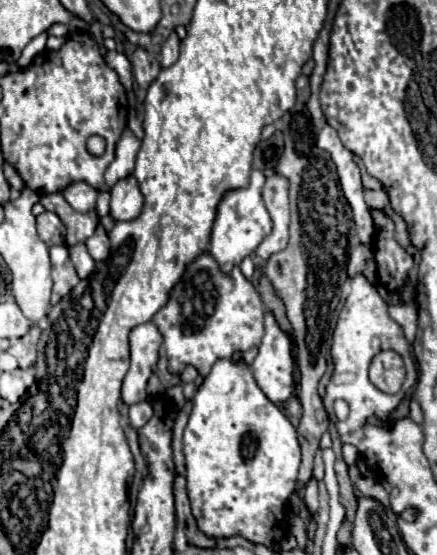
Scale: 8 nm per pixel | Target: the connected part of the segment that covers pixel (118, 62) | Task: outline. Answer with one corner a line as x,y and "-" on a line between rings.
108,52
106,62
108,62
108,66
112,70
116,70
116,74
120,78
122,86
126,88
126,92
130,92
132,86
134,86
134,78
132,78
132,66
130,66
128,58
124,54
120,54
120,52

